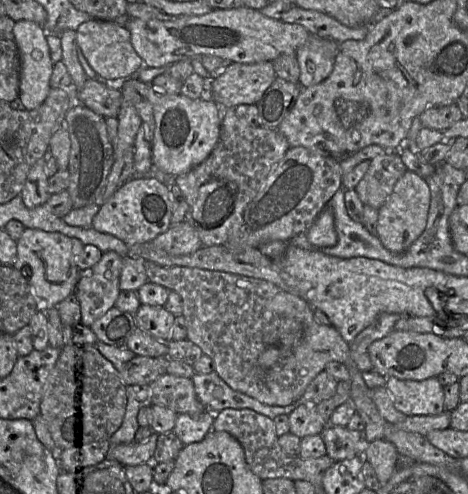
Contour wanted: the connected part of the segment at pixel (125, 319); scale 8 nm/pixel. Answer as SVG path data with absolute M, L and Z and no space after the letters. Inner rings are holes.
M116 306L110 308L91 325L98 341L119 348L127 348L127 342L136 328L135 314L122 311Z

